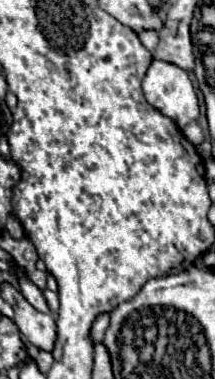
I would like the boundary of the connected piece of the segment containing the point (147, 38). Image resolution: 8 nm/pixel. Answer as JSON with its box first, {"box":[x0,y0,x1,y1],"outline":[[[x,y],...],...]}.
{"box":[139,30,159,50],"outline":[[[139,30],[139,38],[141,38],[141,44],[147,48],[147,50],[155,50],[157,42],[159,42],[159,34],[157,30]]]}

